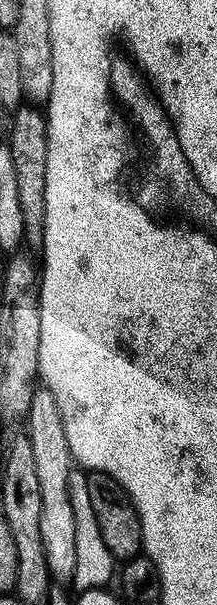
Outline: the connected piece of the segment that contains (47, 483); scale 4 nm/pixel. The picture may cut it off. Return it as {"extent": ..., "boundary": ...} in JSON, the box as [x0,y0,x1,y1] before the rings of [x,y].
{"extent":[27,389,75,584],"boundary":[[[34,389],[28,422],[27,433],[31,440],[31,452],[35,452],[35,472],[39,475],[39,493],[43,500],[43,512],[39,512],[39,533],[43,539],[43,552],[47,556],[47,568],[58,583],[69,584],[75,572],[75,512],[71,509],[67,480],[75,463],[67,444],[67,432],[63,432],[59,404],[55,404],[55,396],[51,396],[49,390]]]}

